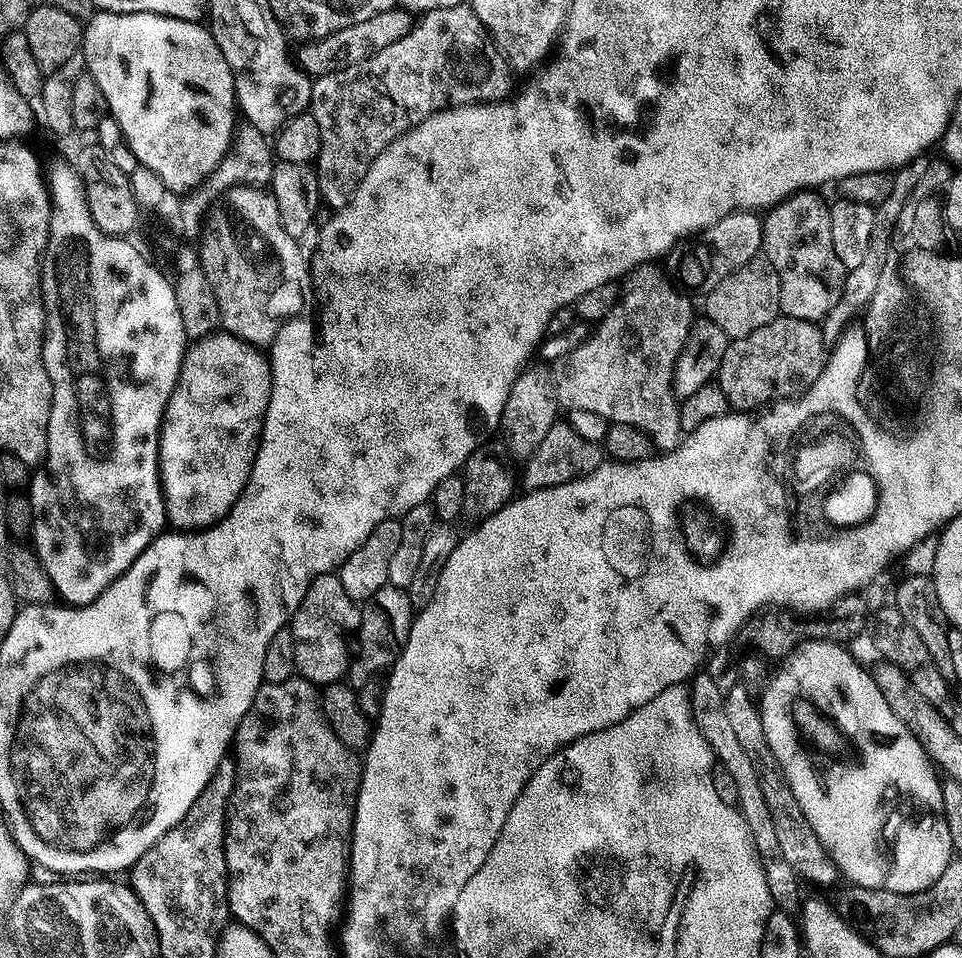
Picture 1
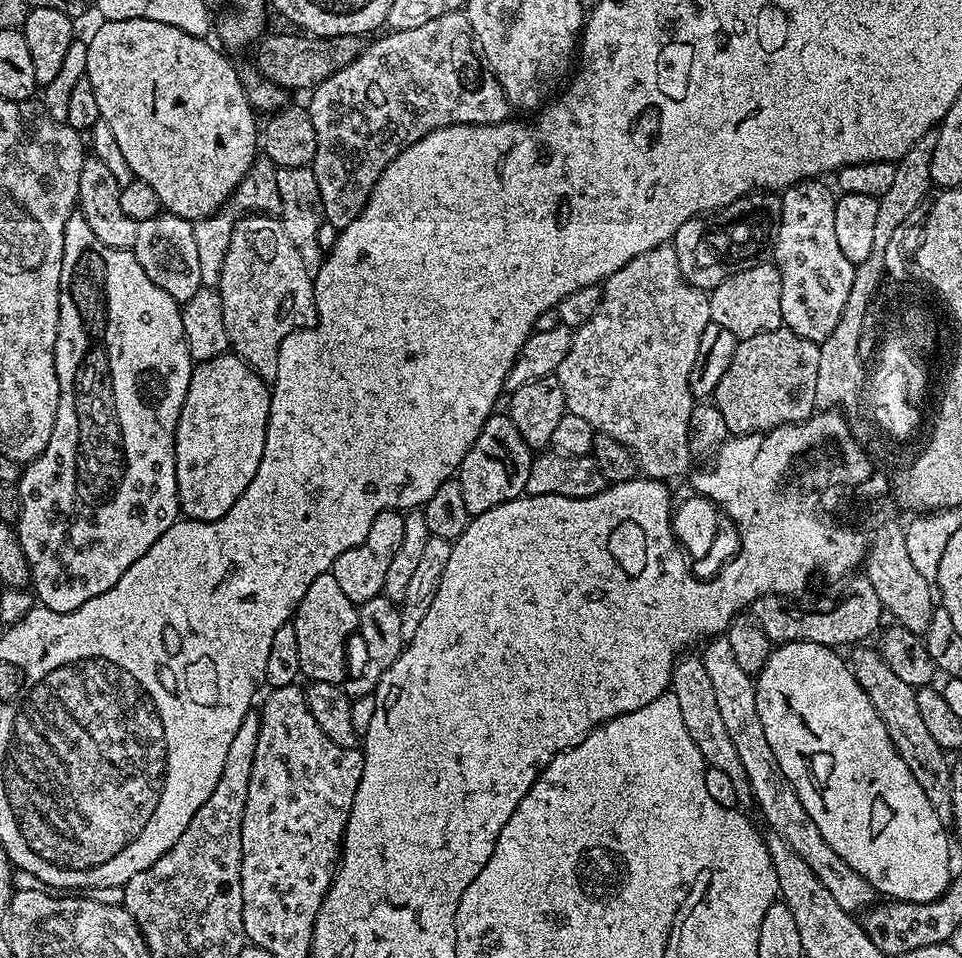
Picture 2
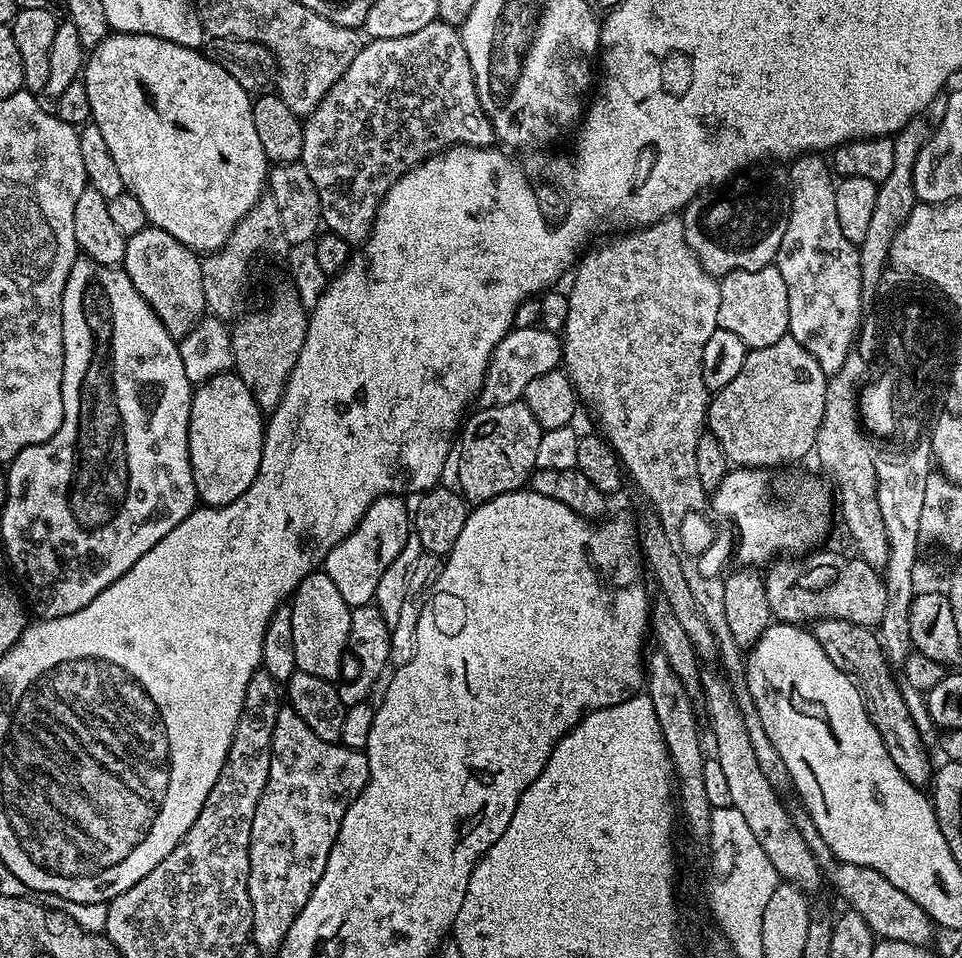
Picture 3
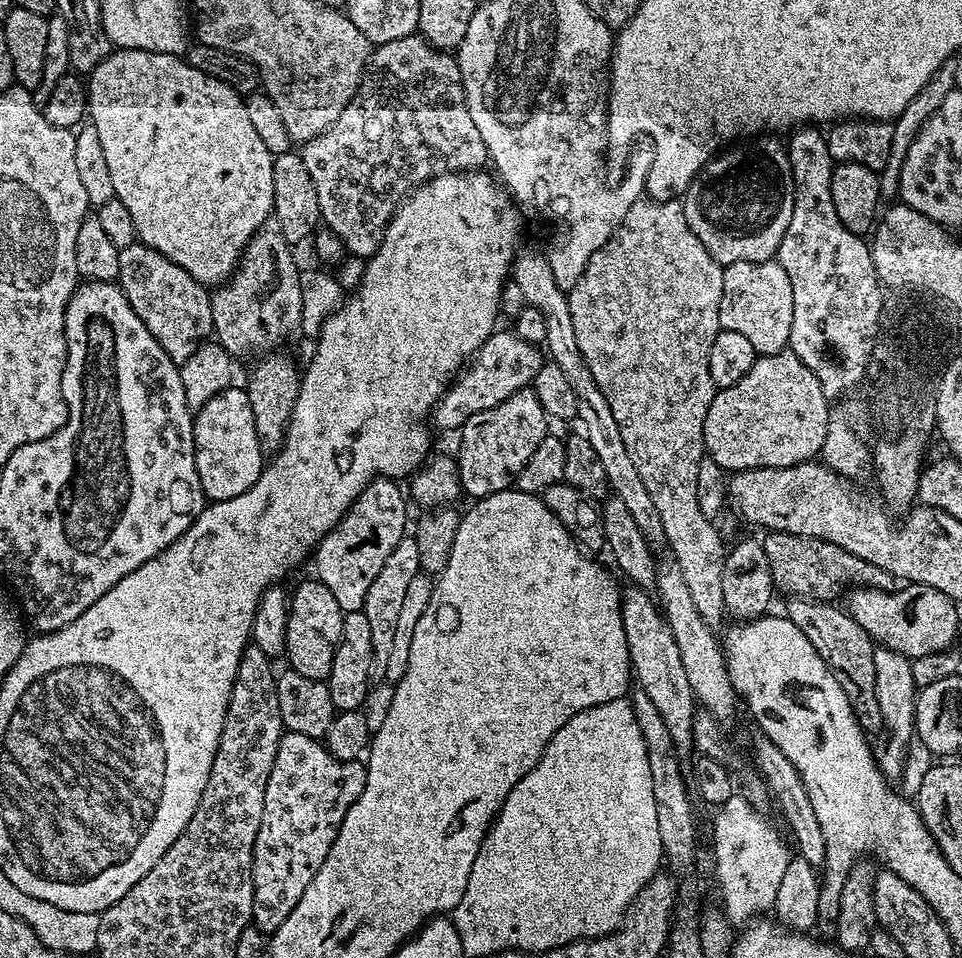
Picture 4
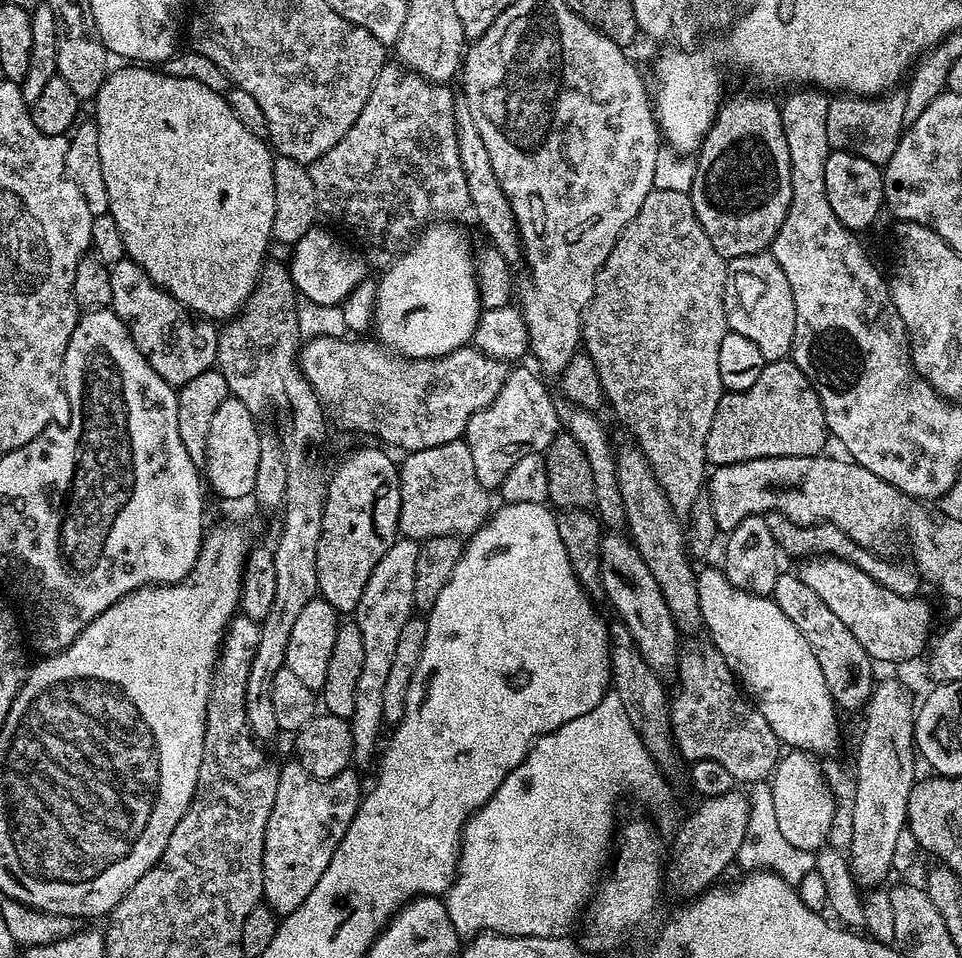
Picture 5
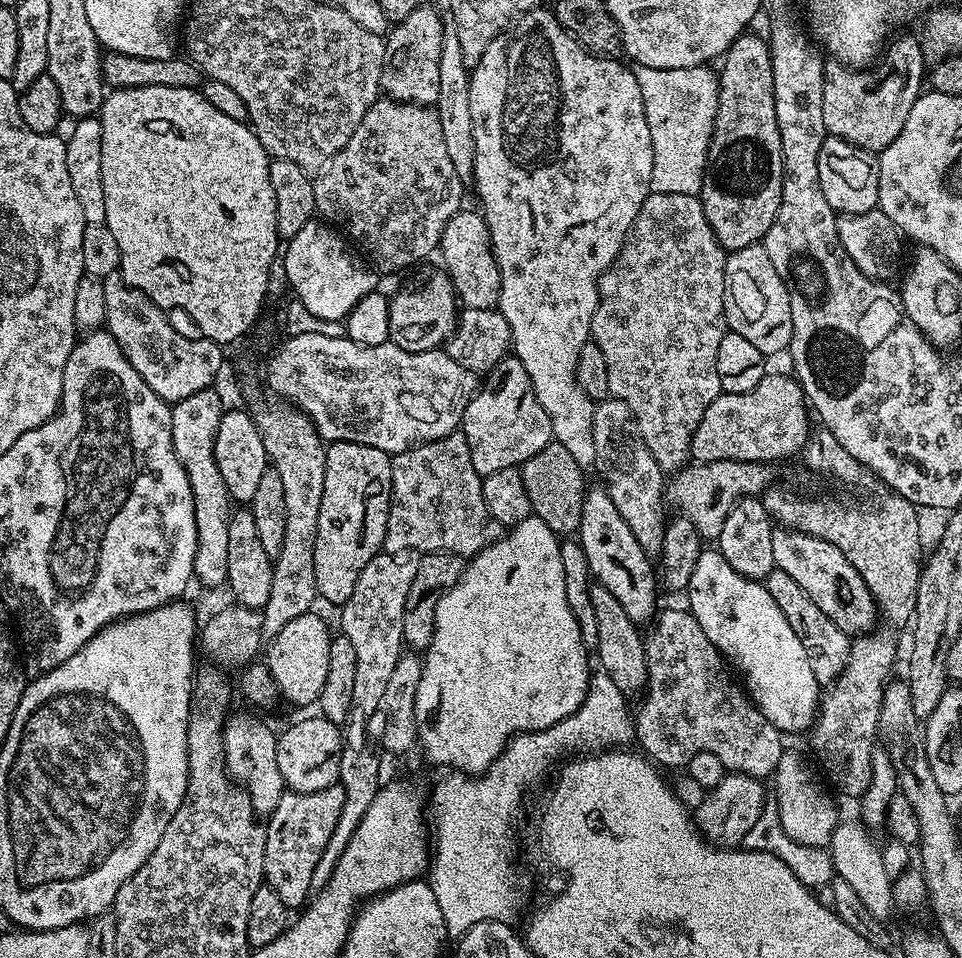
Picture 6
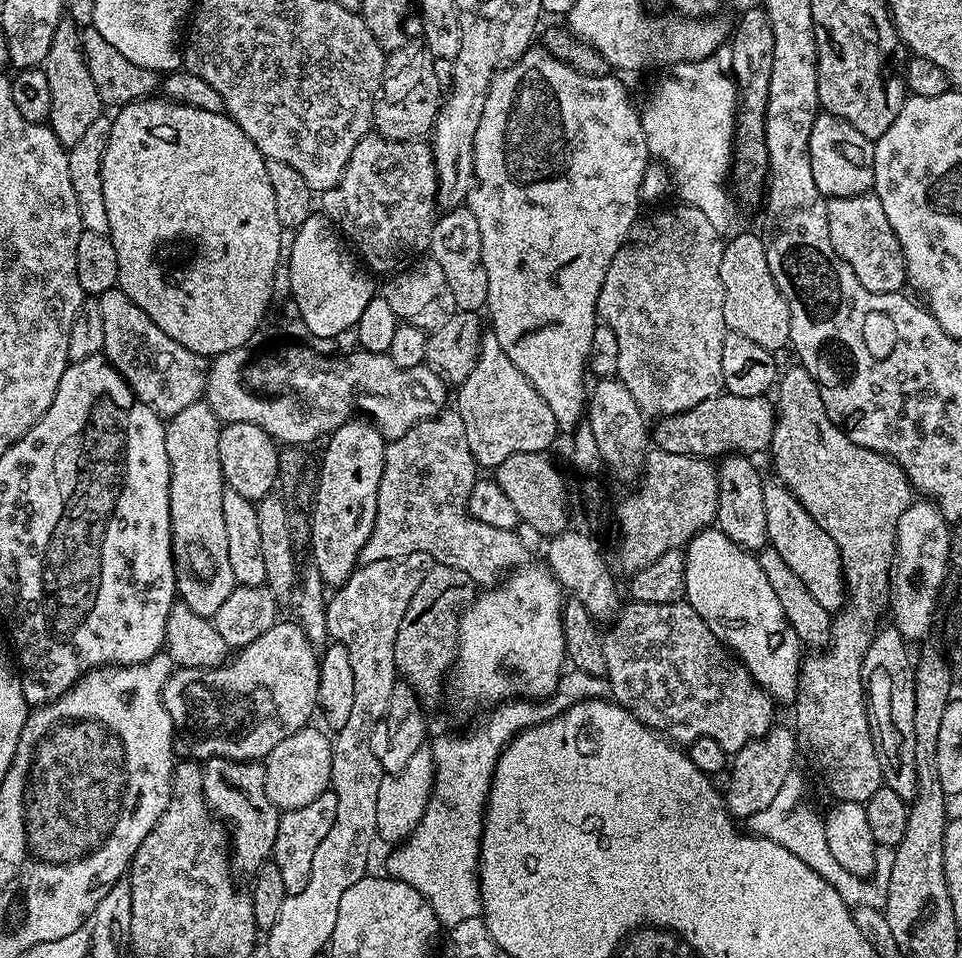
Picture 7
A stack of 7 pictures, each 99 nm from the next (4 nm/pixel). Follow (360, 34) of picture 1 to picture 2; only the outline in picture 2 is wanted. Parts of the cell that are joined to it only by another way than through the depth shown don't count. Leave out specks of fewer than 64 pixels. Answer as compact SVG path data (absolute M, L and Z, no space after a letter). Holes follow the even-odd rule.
M268 34L254 48L256 51L255 69L285 90L311 89L326 78L330 78L338 70L350 66L350 62L357 60L364 53L366 47L365 41L358 36L305 38L300 34L295 35L271 36Z

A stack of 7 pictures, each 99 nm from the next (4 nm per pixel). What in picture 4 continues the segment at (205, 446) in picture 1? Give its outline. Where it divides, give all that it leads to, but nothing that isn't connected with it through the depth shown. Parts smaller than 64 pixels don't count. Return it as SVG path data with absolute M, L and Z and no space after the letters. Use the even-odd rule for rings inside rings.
M243 387L222 390L206 406L195 409L192 440L196 443L198 482L209 501L238 498L238 494L246 494L258 482L266 456L260 451L260 439L254 430L254 410L250 410L250 398Z

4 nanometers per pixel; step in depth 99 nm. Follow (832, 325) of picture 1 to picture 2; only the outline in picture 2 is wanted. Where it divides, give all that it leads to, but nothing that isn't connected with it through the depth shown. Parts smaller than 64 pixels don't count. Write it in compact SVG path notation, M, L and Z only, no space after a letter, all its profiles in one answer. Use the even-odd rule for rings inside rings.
M938 131L927 132L906 154L895 161L894 182L886 194L878 197L878 219L874 225L874 246L866 257L866 262L856 265L854 286L850 286L850 295L846 298L846 306L842 310L842 318L838 318L838 326L830 330L825 340L819 341L820 357L818 358L818 386L816 387L816 402L820 408L831 401L850 398L852 389L856 388L860 380L860 364L856 357L856 340L859 336L861 316L864 315L864 305L877 298L881 291L882 281L885 279L883 263L885 261L886 246L893 237L894 230L906 222L913 215L911 213L924 200L928 188L933 187L930 178L930 158L934 146L938 146Z

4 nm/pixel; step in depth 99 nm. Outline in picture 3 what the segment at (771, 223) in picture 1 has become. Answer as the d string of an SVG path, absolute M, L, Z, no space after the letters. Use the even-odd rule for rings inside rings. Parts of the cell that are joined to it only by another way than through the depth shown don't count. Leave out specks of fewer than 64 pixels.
M801 154L791 161L788 168L790 181L790 210L786 222L786 234L782 234L782 246L778 246L778 254L774 267L782 274L786 282L786 298L790 302L790 318L788 319L788 335L792 336L814 358L818 358L818 366L822 370L836 368L844 359L848 349L848 341L855 331L856 315L863 309L865 294L862 290L862 270L860 269L860 250L857 245L842 234L842 226L838 226L838 210L834 207L836 184L829 161L820 154Z

